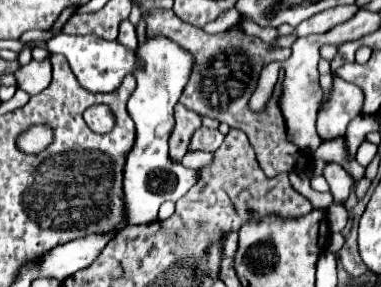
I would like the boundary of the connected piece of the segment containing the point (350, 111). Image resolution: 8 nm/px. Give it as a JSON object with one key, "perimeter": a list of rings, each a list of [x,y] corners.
{"perimeter":[[[333,79],[333,93],[317,119],[317,131],[323,141],[343,137],[349,121],[361,113],[363,93],[352,83]]]}

